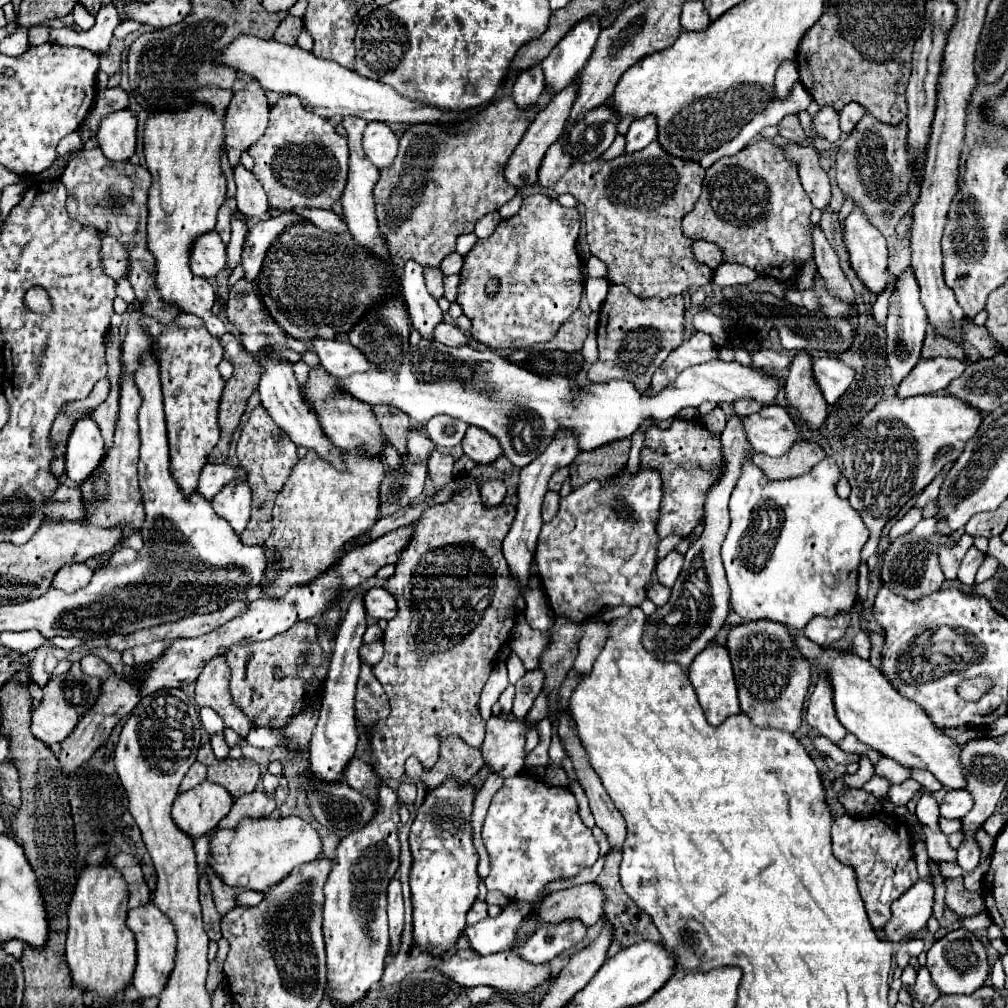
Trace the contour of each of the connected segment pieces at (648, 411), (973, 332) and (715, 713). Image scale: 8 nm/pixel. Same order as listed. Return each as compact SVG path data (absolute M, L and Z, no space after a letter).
M421 340L403 356L399 368L355 372L341 378L339 388L371 406L395 406L407 412L417 424L425 424L439 414L449 414L471 426L479 426L499 440L503 454L517 468L523 468L553 442L559 430L573 432L579 450L591 452L615 440L629 438L647 420L669 420L683 408L697 408L705 400L717 404L761 400L771 404L777 394L777 380L767 372L755 372L737 362L709 360L683 370L661 392L641 392L629 380L591 382L585 372L575 378L541 376L493 350L479 352L471 346L447 348L441 342Z
M965 318L963 322L963 330L965 330L965 342L971 342L981 356L993 356L995 352L999 352L999 344L995 344L995 340L991 340L991 334L987 332L985 326L975 326L969 318Z
M709 644L691 664L689 668L689 680L697 692L699 704L705 712L705 718L711 726L719 726L727 720L727 716L739 714L739 700L737 700L737 686L735 686L735 678L733 678L733 668L731 668L731 658L725 646L717 646L717 644Z

